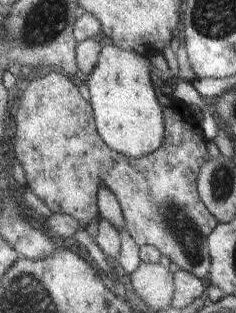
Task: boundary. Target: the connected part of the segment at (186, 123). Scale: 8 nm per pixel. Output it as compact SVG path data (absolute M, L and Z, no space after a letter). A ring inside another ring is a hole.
M50 72L49 74L41 77L34 78L29 84L24 85L24 93L16 105L16 157L20 159L20 163L23 165L23 169L27 177L27 187L31 191L34 191L38 195L38 199L41 200L42 204L45 204L51 211L51 213L71 215L83 228L90 225L92 221L99 222L101 220L101 213L99 212L99 191L103 187L108 187L114 195L118 198L118 201L123 207L123 213L125 215L127 230L130 232L130 235L134 238L136 243L139 243L140 246L154 246L156 249L159 249L163 255L168 257L170 262L174 262L180 270L187 271L192 275L197 275L200 279L203 279L209 282L212 269L212 258L209 251L208 238L209 235L219 226L219 220L216 219L215 215L212 215L211 211L208 211L206 205L204 205L203 199L199 194L199 175L204 167L204 163L210 161L211 152L208 147L208 141L204 137L204 131L199 128L199 121L197 117L189 112L189 107L186 107L182 102L176 100L174 97L169 96L166 93L159 96L160 105L162 105L163 113L165 117L165 127L167 135L163 146L160 147L158 151L134 159L134 157L128 157L122 155L118 151L114 151L103 139L103 136L100 135L98 128L96 127L95 120L95 111L93 110L91 102L86 102L84 97L80 95L77 85L71 81L66 75L61 75L60 73Z

